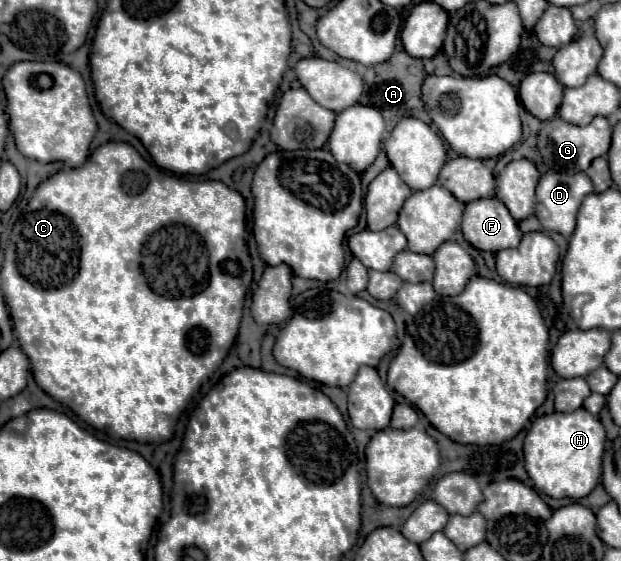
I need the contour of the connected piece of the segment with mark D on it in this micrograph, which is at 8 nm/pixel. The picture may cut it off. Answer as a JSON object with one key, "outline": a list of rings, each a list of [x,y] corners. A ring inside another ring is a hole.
{"outline":[[[547,172],[541,176],[539,186],[537,186],[537,208],[535,216],[539,218],[541,226],[551,232],[559,232],[565,238],[573,234],[575,228],[575,216],[581,206],[581,200],[593,192],[593,182],[585,172],[577,174],[561,174],[561,172]]]}

